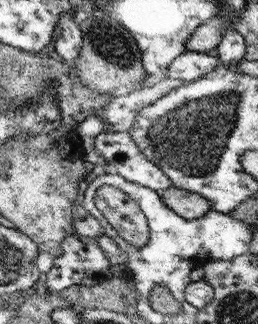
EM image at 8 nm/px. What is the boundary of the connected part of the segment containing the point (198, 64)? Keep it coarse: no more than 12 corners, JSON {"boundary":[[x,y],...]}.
{"boundary":[[184,52],[168,67],[168,77],[186,83],[219,67],[219,57]]}

